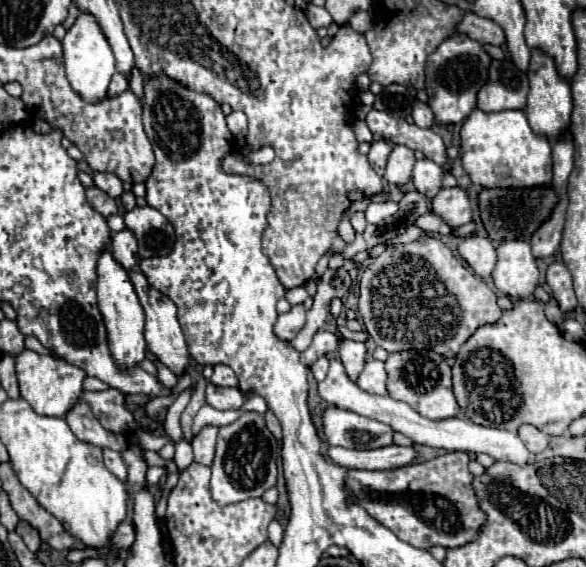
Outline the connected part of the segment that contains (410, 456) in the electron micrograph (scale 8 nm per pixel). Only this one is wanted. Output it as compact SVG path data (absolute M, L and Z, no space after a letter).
M388 445L382 449L370 449L370 451L330 447L326 451L326 457L330 457L330 461L346 469L370 469L372 471L372 469L398 469L398 467L404 467L416 461L420 455L414 447Z

